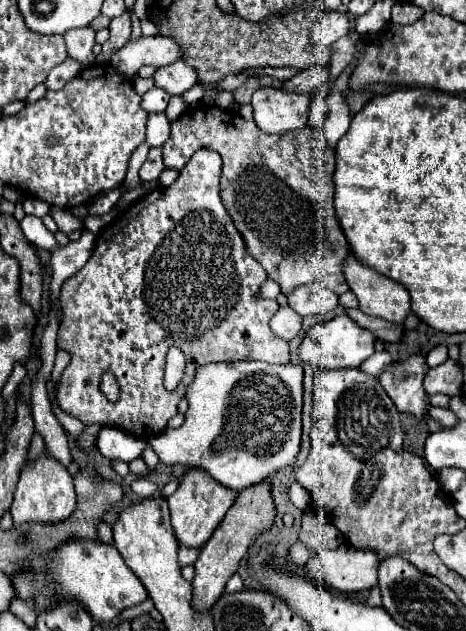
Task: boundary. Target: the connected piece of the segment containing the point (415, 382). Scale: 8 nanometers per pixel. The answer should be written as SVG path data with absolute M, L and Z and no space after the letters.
M410 356L402 362L394 362L380 376L380 384L388 396L392 396L396 408L404 414L412 414L420 422L426 422L430 410L430 398L424 390L424 376L428 370L424 356Z

